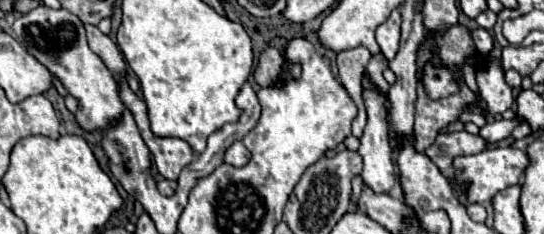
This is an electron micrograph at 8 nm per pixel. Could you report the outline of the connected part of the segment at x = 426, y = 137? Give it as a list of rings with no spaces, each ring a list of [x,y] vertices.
[[[461,85],[461,91],[455,95],[449,95],[447,99],[431,101],[423,87],[417,87],[417,103],[415,103],[415,149],[425,151],[437,137],[441,129],[445,129],[449,123],[457,121],[463,113],[465,105],[475,99],[475,95],[469,91],[467,85]]]

